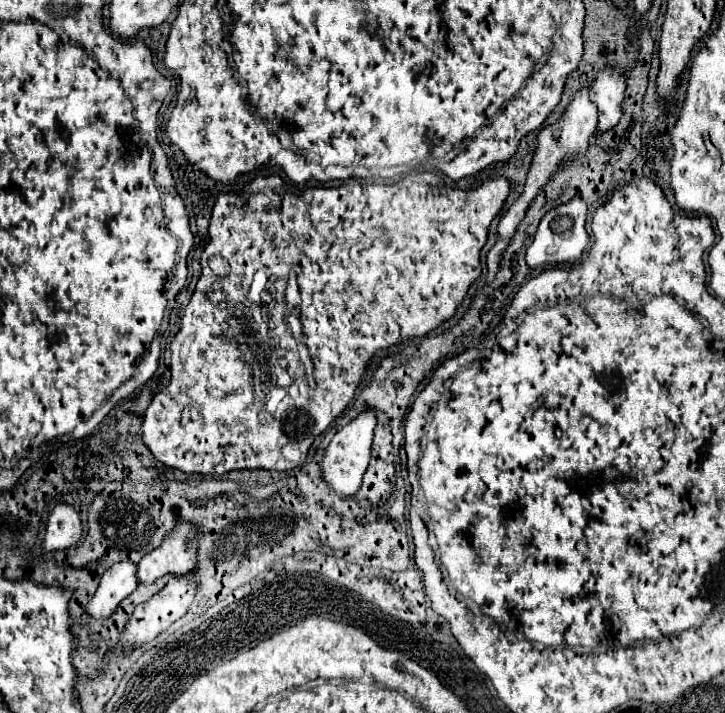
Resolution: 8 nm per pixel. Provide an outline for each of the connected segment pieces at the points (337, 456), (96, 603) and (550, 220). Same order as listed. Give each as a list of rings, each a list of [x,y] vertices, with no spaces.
[[[364,411],[358,417],[354,417],[348,425],[344,425],[334,439],[330,441],[324,461],[322,461],[322,473],[324,479],[328,481],[328,485],[342,497],[352,497],[362,483],[362,477],[366,473],[368,461],[370,461],[370,445],[372,445],[372,437],[374,437],[374,427],[376,427],[376,415],[374,411]]]
[[[120,561],[112,565],[104,573],[96,595],[90,599],[88,613],[98,619],[108,619],[120,605],[120,601],[126,599],[138,587],[136,569],[138,565],[134,561]]]
[[[574,197],[554,209],[550,209],[534,235],[532,245],[528,247],[526,253],[526,261],[532,269],[540,267],[540,265],[552,265],[552,263],[578,263],[584,255],[584,251],[590,247],[590,239],[586,233],[586,201],[582,197]]]

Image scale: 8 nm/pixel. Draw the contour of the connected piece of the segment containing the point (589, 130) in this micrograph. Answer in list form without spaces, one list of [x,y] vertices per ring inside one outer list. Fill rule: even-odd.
[[[586,87],[580,89],[580,91],[574,95],[574,99],[570,101],[570,105],[566,107],[564,115],[562,115],[556,123],[544,127],[544,129],[538,133],[538,137],[536,137],[536,151],[534,151],[534,157],[532,157],[532,163],[530,163],[530,171],[528,171],[528,175],[526,175],[524,191],[522,191],[522,195],[514,201],[514,205],[506,211],[506,215],[502,217],[502,221],[500,221],[500,225],[498,225],[500,241],[498,241],[498,243],[490,249],[490,253],[488,253],[488,275],[486,275],[486,281],[492,281],[492,279],[494,279],[494,275],[496,275],[496,271],[498,271],[498,261],[500,261],[500,255],[502,255],[504,247],[506,247],[508,241],[512,239],[512,235],[514,235],[518,223],[524,219],[524,213],[526,213],[530,201],[538,195],[538,191],[540,191],[540,189],[554,177],[554,173],[558,171],[560,161],[566,161],[568,157],[574,157],[576,153],[586,151],[588,139],[590,139],[590,135],[596,131],[596,125],[598,125],[598,111],[596,111],[596,105],[590,101],[590,95],[588,95],[588,93],[590,93],[590,89],[586,89]]]

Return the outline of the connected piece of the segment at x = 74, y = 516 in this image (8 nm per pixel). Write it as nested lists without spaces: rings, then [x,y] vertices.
[[[56,505],[54,511],[48,517],[46,525],[46,537],[44,537],[44,549],[66,549],[74,545],[82,535],[82,521],[78,513],[70,505]]]

